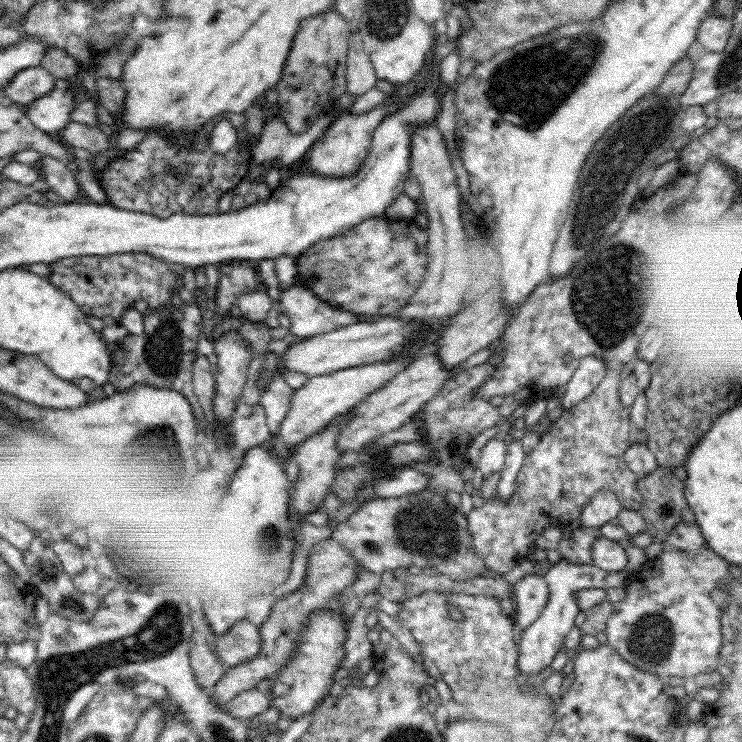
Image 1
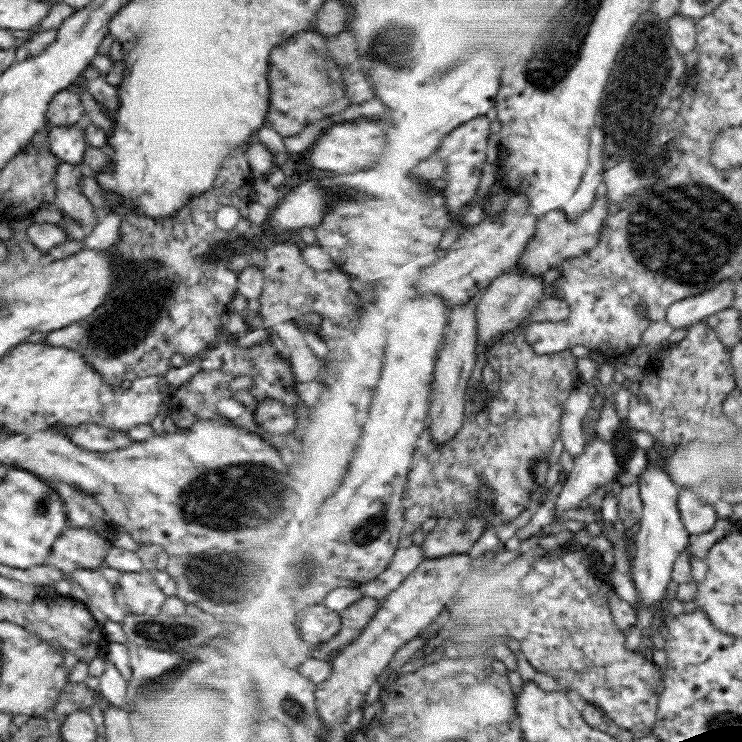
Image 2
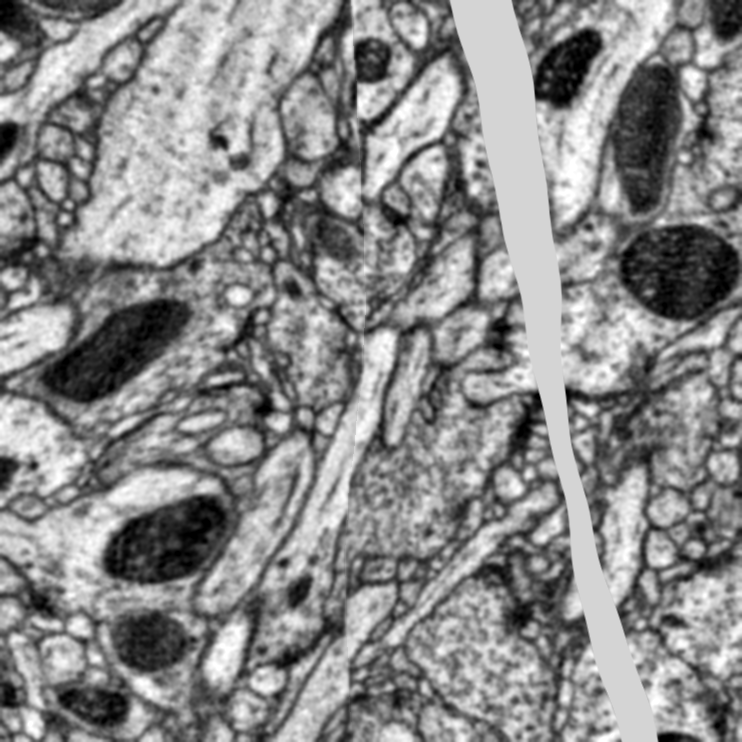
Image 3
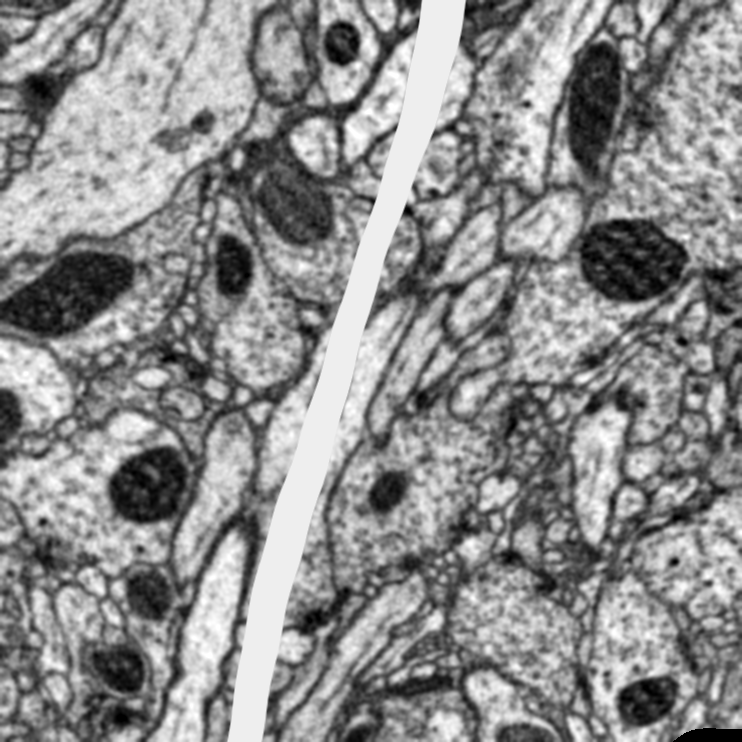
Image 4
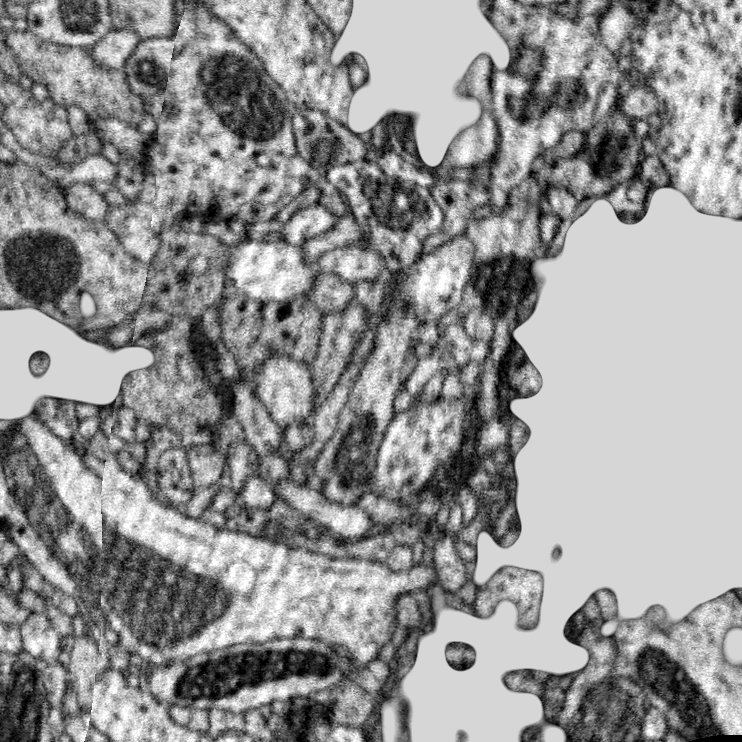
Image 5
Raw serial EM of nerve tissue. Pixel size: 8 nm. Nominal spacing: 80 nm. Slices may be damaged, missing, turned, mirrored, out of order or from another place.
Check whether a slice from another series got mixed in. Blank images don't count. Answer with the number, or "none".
5

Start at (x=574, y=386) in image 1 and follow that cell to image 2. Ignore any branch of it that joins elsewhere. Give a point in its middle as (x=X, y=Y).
(x=687, y=313)

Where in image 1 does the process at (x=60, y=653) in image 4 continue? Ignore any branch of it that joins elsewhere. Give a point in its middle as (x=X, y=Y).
(x=17, y=533)

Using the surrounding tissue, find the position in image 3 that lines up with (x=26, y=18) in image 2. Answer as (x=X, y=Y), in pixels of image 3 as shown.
(x=8, y=48)

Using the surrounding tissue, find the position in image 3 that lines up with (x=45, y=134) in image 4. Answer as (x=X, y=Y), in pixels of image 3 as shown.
(x=95, y=157)

